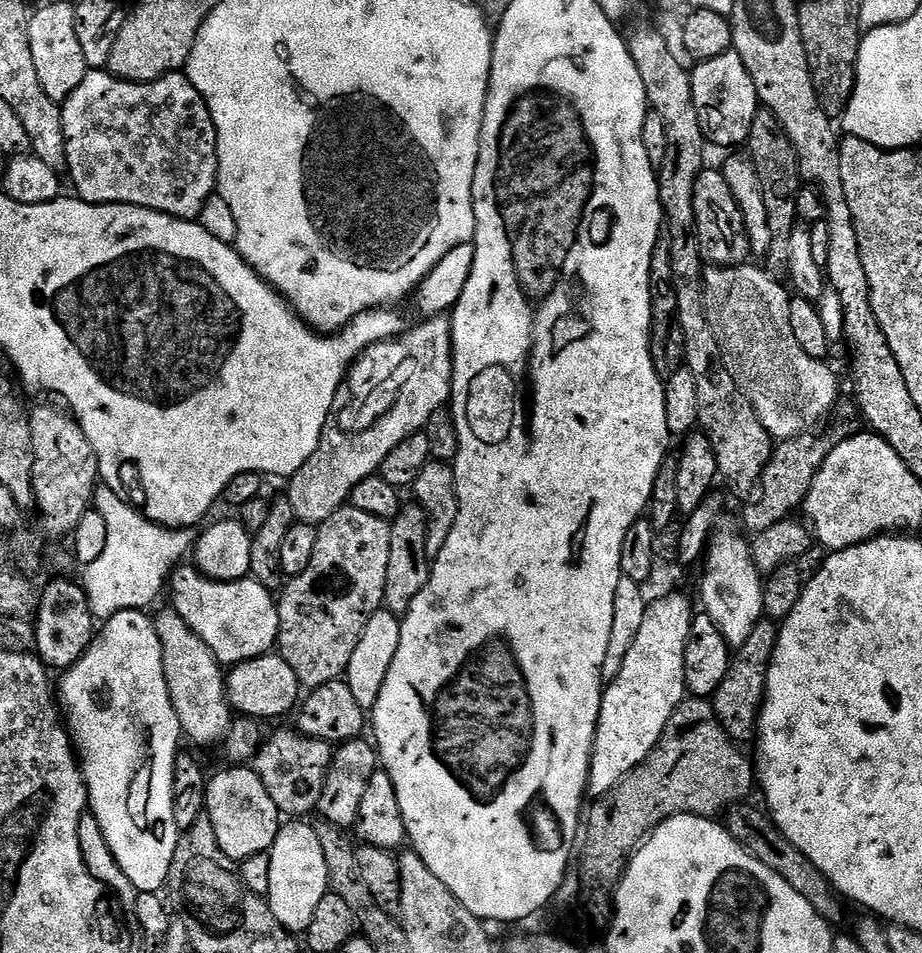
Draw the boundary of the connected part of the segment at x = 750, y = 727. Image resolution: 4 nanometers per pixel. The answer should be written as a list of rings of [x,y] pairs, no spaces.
[[[767,618],[759,620],[748,641],[735,649],[726,670],[726,678],[722,678],[722,686],[718,686],[710,698],[712,708],[716,711],[716,721],[724,727],[731,740],[751,741],[757,735],[760,709],[764,703],[764,693],[768,691],[768,663],[772,661],[772,652],[776,649],[777,635],[778,628],[773,621]]]

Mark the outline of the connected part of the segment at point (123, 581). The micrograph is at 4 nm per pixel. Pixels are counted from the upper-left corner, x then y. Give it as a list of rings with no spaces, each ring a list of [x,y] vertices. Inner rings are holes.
[[[104,486],[97,487],[96,494],[94,497],[94,509],[98,514],[102,516],[102,520],[105,522],[106,526],[106,542],[105,549],[102,550],[102,554],[99,554],[98,558],[94,562],[90,562],[83,569],[84,580],[82,579],[82,587],[85,594],[88,595],[88,601],[90,602],[90,610],[92,611],[93,617],[97,621],[103,622],[108,620],[114,614],[119,612],[125,612],[126,610],[148,610],[151,609],[151,604],[155,602],[160,596],[160,591],[165,591],[166,581],[171,577],[174,569],[181,563],[180,560],[184,555],[191,553],[193,551],[194,545],[197,541],[197,533],[190,528],[163,528],[160,524],[156,524],[153,520],[147,520],[143,514],[143,511],[139,507],[131,508],[118,493],[112,488],[104,488]]]

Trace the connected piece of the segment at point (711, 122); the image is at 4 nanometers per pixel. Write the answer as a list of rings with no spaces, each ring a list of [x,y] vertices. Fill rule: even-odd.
[[[729,50],[718,54],[718,58],[701,60],[695,67],[690,72],[693,104],[705,141],[720,148],[747,145],[750,122],[754,122],[756,117],[758,101],[754,84],[740,55],[735,50]]]

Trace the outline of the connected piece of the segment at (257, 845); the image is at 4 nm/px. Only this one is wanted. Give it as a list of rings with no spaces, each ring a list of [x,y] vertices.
[[[228,766],[225,772],[214,775],[208,781],[204,799],[210,826],[214,826],[214,838],[225,861],[243,862],[263,852],[269,853],[282,825],[282,814],[270,798],[270,790],[252,766]]]

